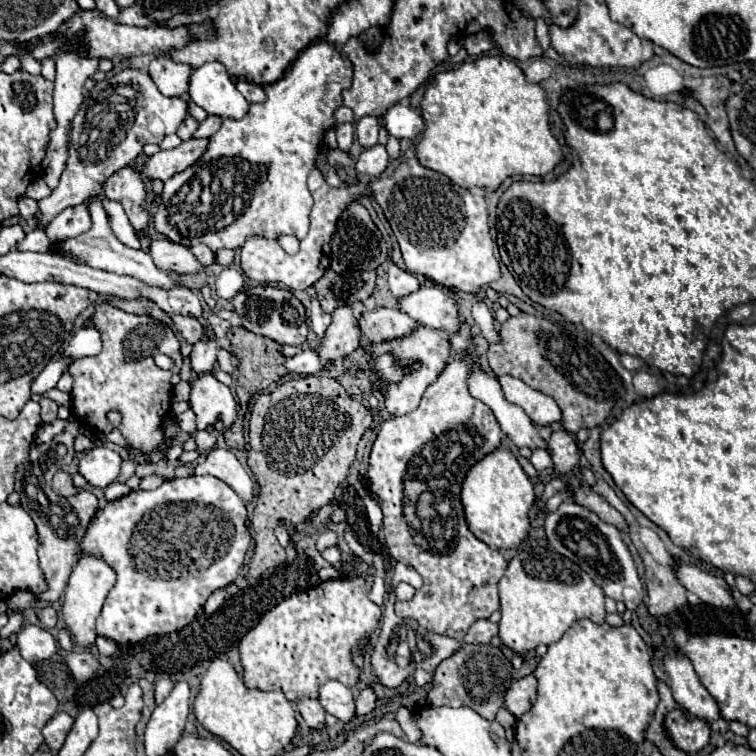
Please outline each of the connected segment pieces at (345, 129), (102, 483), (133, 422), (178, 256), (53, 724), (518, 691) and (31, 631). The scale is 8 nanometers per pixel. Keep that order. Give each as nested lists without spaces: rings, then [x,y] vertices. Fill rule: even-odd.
[[[338,124],[336,140],[338,140],[338,148],[348,150],[352,146],[352,142],[354,142],[354,128],[352,128],[352,124]]]
[[[96,446],[92,450],[86,450],[78,460],[78,472],[90,486],[106,488],[120,476],[120,462],[122,458],[116,452],[104,446]]]
[[[102,302],[94,308],[92,316],[86,318],[82,322],[82,326],[92,326],[100,332],[102,336],[102,350],[96,356],[90,358],[76,358],[70,362],[68,372],[74,378],[74,388],[72,388],[72,414],[92,432],[112,432],[112,422],[108,420],[108,412],[116,410],[122,416],[122,424],[120,424],[120,432],[126,438],[126,442],[132,448],[138,448],[146,454],[156,454],[166,450],[166,436],[164,436],[164,428],[162,422],[166,418],[166,414],[170,412],[172,406],[172,384],[170,378],[174,372],[166,372],[160,370],[152,356],[154,352],[162,352],[166,356],[170,356],[174,360],[174,368],[182,368],[182,356],[180,356],[180,342],[174,336],[170,326],[164,326],[160,322],[156,322],[150,316],[136,316],[136,314],[128,314],[122,312],[114,306],[110,306],[108,302]]]
[[[152,240],[148,246],[148,254],[152,256],[154,264],[166,272],[194,274],[202,270],[188,248],[182,248],[182,244],[170,244],[170,240]]]
[[[60,712],[56,714],[44,728],[42,728],[42,734],[44,734],[44,744],[52,750],[52,752],[58,752],[66,740],[66,734],[70,732],[74,724],[74,718],[70,718],[66,712]]]
[[[526,676],[518,682],[514,682],[504,696],[504,708],[510,710],[516,718],[522,716],[522,712],[526,712],[530,708],[530,704],[534,702],[534,676]]]
[[[24,626],[16,634],[16,648],[24,660],[38,662],[48,660],[56,652],[58,642],[52,640],[52,634],[40,626]]]

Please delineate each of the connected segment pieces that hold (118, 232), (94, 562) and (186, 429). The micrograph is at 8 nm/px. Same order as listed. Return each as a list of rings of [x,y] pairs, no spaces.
[[[104,198],[104,208],[106,208],[106,212],[110,214],[110,228],[112,228],[114,236],[116,236],[122,244],[126,244],[126,246],[130,246],[130,248],[142,248],[140,242],[138,242],[138,238],[136,238],[136,234],[134,234],[132,224],[130,224],[130,220],[128,220],[124,208],[122,208],[122,204],[120,204],[118,200],[108,200],[108,198]]]
[[[82,554],[78,558],[78,564],[74,566],[74,570],[70,574],[70,580],[68,580],[68,586],[64,592],[64,604],[62,604],[62,618],[66,622],[66,628],[72,634],[72,640],[78,646],[94,648],[94,642],[96,642],[94,624],[96,624],[96,618],[100,616],[102,604],[104,604],[110,588],[114,586],[114,580],[116,580],[116,574],[104,560],[86,556],[86,554]]]
[[[186,410],[180,416],[176,416],[176,422],[178,422],[178,426],[184,434],[190,434],[190,432],[196,430],[196,416],[194,416],[192,410]]]

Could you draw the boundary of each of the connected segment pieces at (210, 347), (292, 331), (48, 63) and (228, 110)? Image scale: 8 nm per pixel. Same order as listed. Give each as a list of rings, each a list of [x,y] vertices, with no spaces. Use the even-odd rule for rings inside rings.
[[[204,316],[198,318],[200,326],[204,328],[204,334],[206,338],[196,342],[192,346],[192,354],[190,354],[190,362],[192,362],[192,370],[196,374],[204,374],[204,372],[210,372],[216,364],[216,352],[218,352],[218,344],[216,340],[212,338],[212,328],[208,324],[208,320]]]
[[[272,286],[246,288],[232,298],[232,306],[234,306],[234,312],[242,320],[242,326],[254,334],[260,334],[278,344],[290,344],[290,346],[302,346],[306,342],[308,326],[306,326],[304,306],[288,290],[280,290]]]
[[[52,52],[52,54],[48,54],[46,58],[42,58],[42,60],[38,60],[38,62],[40,62],[40,66],[42,66],[42,76],[54,81],[56,78],[56,54]]]
[[[208,62],[190,76],[190,102],[198,104],[210,116],[240,120],[248,112],[244,96],[234,88],[232,78],[220,62]]]

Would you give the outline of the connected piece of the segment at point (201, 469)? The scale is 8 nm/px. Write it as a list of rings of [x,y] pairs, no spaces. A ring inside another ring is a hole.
[[[212,448],[206,456],[206,462],[196,466],[196,474],[210,474],[226,482],[242,500],[252,500],[254,484],[238,458],[230,450]]]

